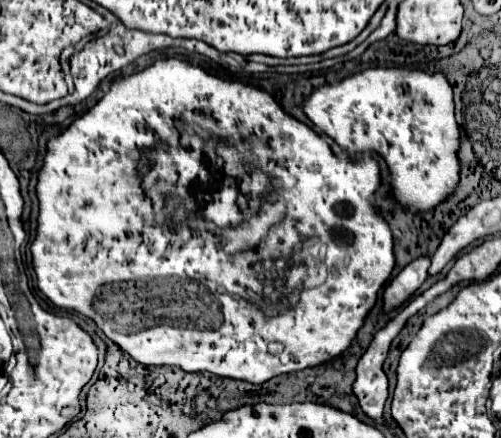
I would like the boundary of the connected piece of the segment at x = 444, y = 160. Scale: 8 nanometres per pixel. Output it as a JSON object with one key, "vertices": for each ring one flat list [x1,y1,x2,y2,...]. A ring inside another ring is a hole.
{"vertices":[[371,68,355,74,339,84,317,88,311,98,303,102,303,112,311,118,317,130,331,136,343,150,351,154,377,152,385,158,391,170,391,182,395,198,405,206,405,210,421,212,435,208,447,194,455,190,459,182,459,128,453,114,451,84,443,74,427,74,421,70,407,68]]}

